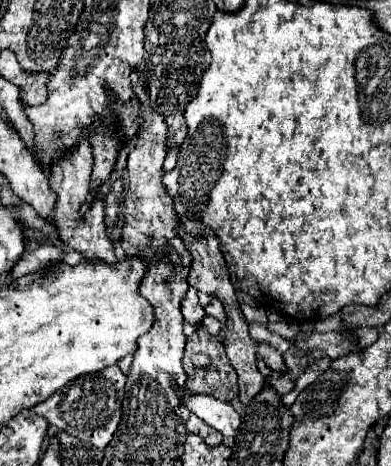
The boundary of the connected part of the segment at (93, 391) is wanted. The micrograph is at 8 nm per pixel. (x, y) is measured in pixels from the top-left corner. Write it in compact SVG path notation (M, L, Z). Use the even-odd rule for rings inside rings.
M111 365L103 371L81 375L51 395L47 401L33 407L37 415L43 415L47 423L59 431L75 435L83 441L89 441L95 447L107 447L119 421L121 421L121 403L123 403L125 375L119 365Z

